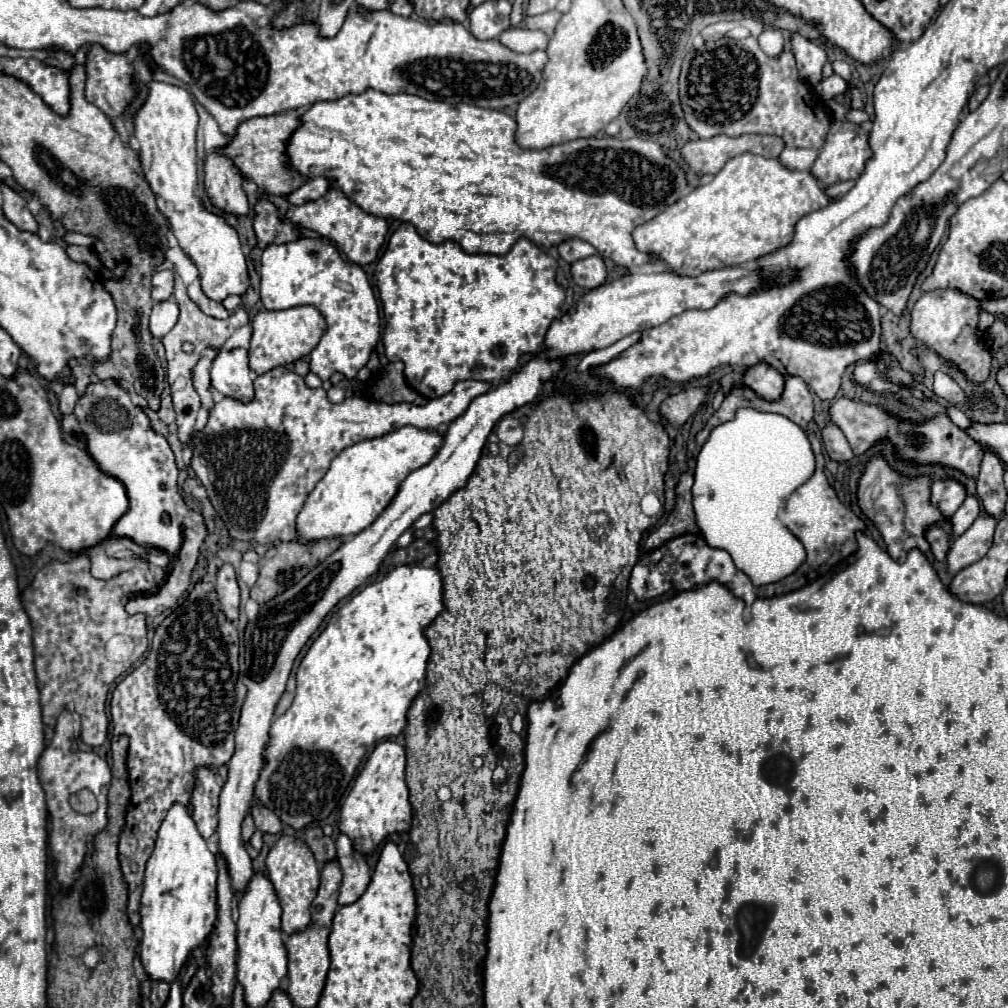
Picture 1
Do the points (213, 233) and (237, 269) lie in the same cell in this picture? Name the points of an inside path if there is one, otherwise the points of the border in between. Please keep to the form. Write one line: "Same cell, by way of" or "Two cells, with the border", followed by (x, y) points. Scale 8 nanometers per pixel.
Same cell, by way of (221, 252)

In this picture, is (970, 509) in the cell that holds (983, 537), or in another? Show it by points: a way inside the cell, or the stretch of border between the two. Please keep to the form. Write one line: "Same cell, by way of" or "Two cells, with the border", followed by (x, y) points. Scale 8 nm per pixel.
Two cells, with the border (954, 537), (964, 534), (983, 512)

